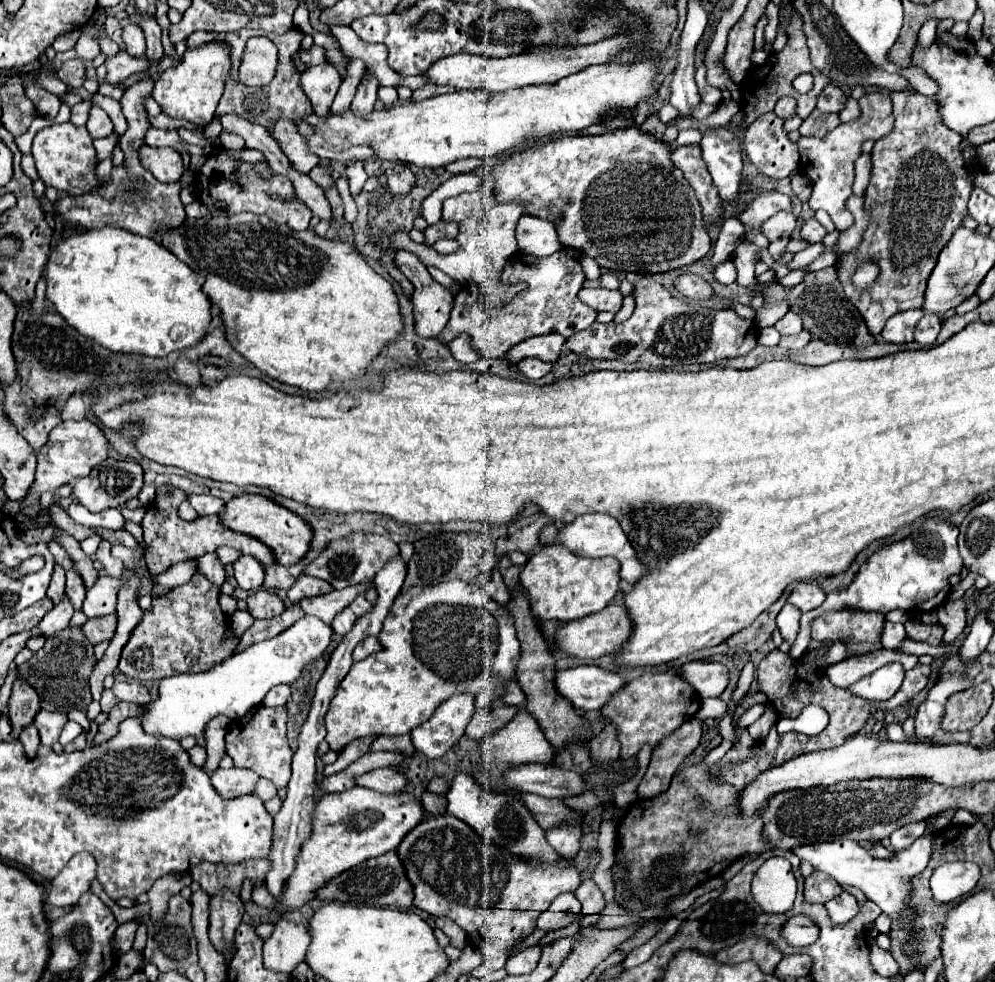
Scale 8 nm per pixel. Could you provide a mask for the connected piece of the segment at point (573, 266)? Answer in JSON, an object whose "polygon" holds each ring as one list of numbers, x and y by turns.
{"polygon":[[562,248,546,258,536,258,530,255,511,256,503,269,500,281,506,284,526,282,528,286,504,308,488,312,484,308,484,300,468,302,466,300,466,288,462,288,454,296,454,306,450,310,450,320,442,334,436,338,444,346,452,342,460,334,470,336,472,348,486,360,502,358,514,344,542,334,560,334,564,338,570,338,574,332,588,328,596,320,596,312,578,300,578,290,582,288,586,276,578,260,572,258,570,250]]}

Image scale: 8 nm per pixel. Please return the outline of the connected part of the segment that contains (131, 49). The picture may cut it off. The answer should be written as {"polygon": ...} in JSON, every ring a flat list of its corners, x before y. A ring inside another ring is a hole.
{"polygon":[[126,24,122,30,122,42,124,48,130,56,142,56,146,50,146,42,144,42,144,32,140,30,138,24]]}

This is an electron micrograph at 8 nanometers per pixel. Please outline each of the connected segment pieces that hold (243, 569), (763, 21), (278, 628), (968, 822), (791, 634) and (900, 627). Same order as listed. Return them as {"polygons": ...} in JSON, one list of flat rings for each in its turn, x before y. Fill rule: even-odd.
{"polygons":[[[240,556,240,560,234,562,234,578,236,578,236,582,238,582,238,586,242,590,258,590,262,586,262,582,264,582,264,568,256,558]],[[764,14,755,26,754,50,760,50,764,47,764,28,766,28,766,24,768,24,768,16]],[[292,606,290,610,282,612,282,614,276,616,276,618,256,620,256,622,250,626,250,630,246,630,246,634,242,636,242,640,238,642,238,646,236,646,234,652,242,652,242,650,246,650,248,646,252,646,252,644,256,644,256,642,270,640,270,638,278,636,280,632,284,632,286,628,290,628,300,616,304,616,304,614,300,614,300,610,296,610,296,606]],[[958,810,958,812,954,814,954,818,952,818,952,822,954,822,956,826,972,826,976,820,978,820,978,816,976,816,976,814,970,814,968,810]],[[786,604,786,606,780,610,778,618,776,618,778,628,780,628,780,632,782,632,782,638,784,638,790,646,794,644,794,640,796,640,796,636,798,636,800,616,802,616,802,612,800,612,796,606]],[[886,622,886,626,884,626,884,648,898,650,898,648,902,646,904,640,906,640,904,624,892,624,892,622]]]}

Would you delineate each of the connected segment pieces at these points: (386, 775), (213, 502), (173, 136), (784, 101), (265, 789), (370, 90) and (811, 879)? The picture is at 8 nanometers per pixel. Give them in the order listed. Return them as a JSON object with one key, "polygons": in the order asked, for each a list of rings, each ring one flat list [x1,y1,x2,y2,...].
{"polygons":[[[382,768,382,770,372,770,362,774,360,778,356,778,358,786,364,788,372,788,378,792,386,792,386,794,394,794,394,792,402,792,408,784,406,774,390,770,390,768]],[[190,494,188,496,190,506,200,514,200,516,212,516,212,514,220,514,220,508,224,508,224,500,214,498,214,496,206,496,206,494]],[[148,128,146,136,144,136,144,142,146,144,152,144,152,146,176,146,180,144,180,136,176,130,162,130,162,128]],[[784,96,784,98,780,98,780,100,776,102,774,114,776,114,778,118,782,118,782,120,786,120,786,118,792,118,792,116,796,114,796,100,794,100,794,98,790,98,790,96]],[[260,778,260,780,256,782,256,786,254,786,252,794,254,794,254,796,258,796,260,800,270,800,270,798,274,798,274,796,276,796,276,786,272,786,272,782,268,782,268,780]],[[368,70,366,78,362,78,362,82,358,84,356,96,352,100,352,110,360,110,360,114,366,114,368,110,374,110,374,102,376,102,376,92,378,92,380,84,376,80,376,76]],[[814,870,814,872,806,878,806,882,804,882,804,896,806,896,806,902,810,902,810,904,812,904,812,902,826,904,830,898,838,896,842,891,842,887,836,880,828,878,828,874,818,872,818,870]]]}

